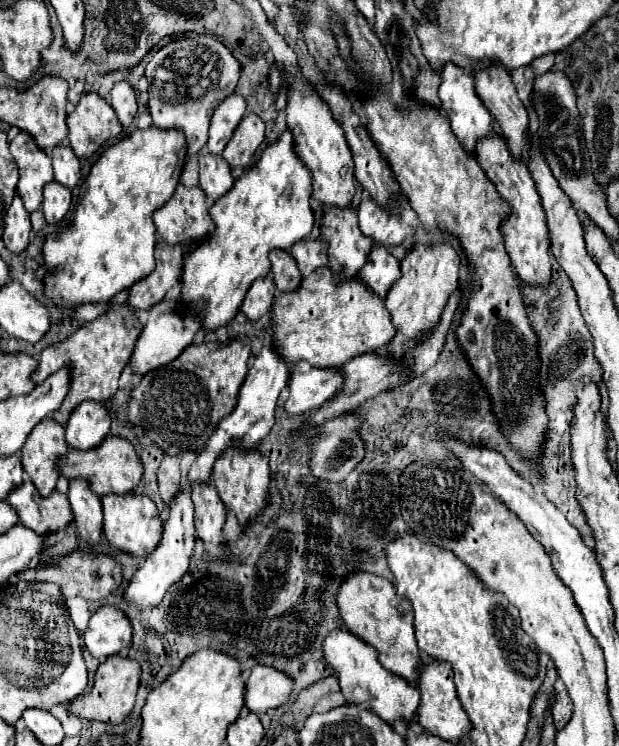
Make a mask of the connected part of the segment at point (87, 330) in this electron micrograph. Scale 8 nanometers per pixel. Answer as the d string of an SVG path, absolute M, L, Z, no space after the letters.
M124 303L124 305L110 305L110 309L100 315L98 319L84 323L76 333L72 333L66 341L54 347L46 347L40 353L38 367L32 373L32 381L38 385L52 373L56 373L62 367L70 369L70 389L64 397L62 407L52 415L52 419L60 425L66 425L70 413L74 407L78 407L82 401L108 401L116 391L118 391L118 377L124 369L124 365L130 361L130 355L134 351L134 343L140 335L136 321L134 321L134 311Z

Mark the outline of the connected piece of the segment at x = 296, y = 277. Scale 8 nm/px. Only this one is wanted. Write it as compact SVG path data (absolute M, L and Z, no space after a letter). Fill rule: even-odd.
M272 249L270 263L272 263L276 287L280 291L296 291L300 281L302 281L302 275L300 275L292 255L288 251L282 251L282 249Z

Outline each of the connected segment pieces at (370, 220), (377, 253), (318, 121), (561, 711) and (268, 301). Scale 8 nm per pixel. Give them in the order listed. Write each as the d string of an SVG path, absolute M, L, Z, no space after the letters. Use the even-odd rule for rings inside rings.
M402 195L394 201L396 207L402 207L402 215L396 209L384 211L382 207L376 207L376 203L372 203L370 199L364 199L358 205L360 231L376 245L400 245L402 239L410 239L414 233L414 225L418 223L416 213L412 211L412 207L408 207L408 201L404 201Z
M372 247L366 265L358 271L358 279L384 299L388 287L400 279L400 263L384 247Z
M312 85L308 87L306 93L288 89L286 99L288 99L286 121L288 121L288 129L294 135L296 153L306 163L306 167L312 171L312 179L314 179L312 197L322 205L334 205L340 209L348 207L356 193L354 161L346 145L346 139L340 131L340 125L332 119L328 105L318 97L318 91Z
M562 685L556 689L556 701L552 707L552 715L554 715L554 725L558 729L562 729L572 717L572 701L570 701L570 697Z
M272 273L266 277L260 277L252 283L252 287L246 293L246 299L240 307L240 311L250 319L250 321L258 321L260 317L268 315L270 307L272 307L272 299L274 299L276 287L272 283Z

